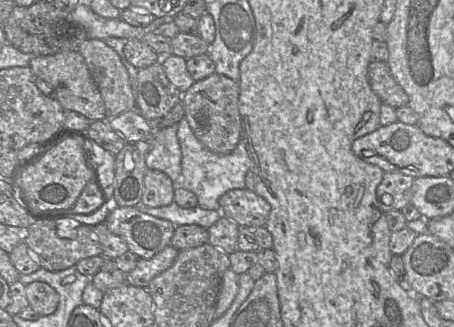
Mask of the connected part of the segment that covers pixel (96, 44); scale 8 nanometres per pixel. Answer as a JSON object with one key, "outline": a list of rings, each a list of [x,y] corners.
{"outline":[[[86,39],[79,52],[103,98],[106,118],[136,109],[129,74],[117,52],[102,39]]]}

